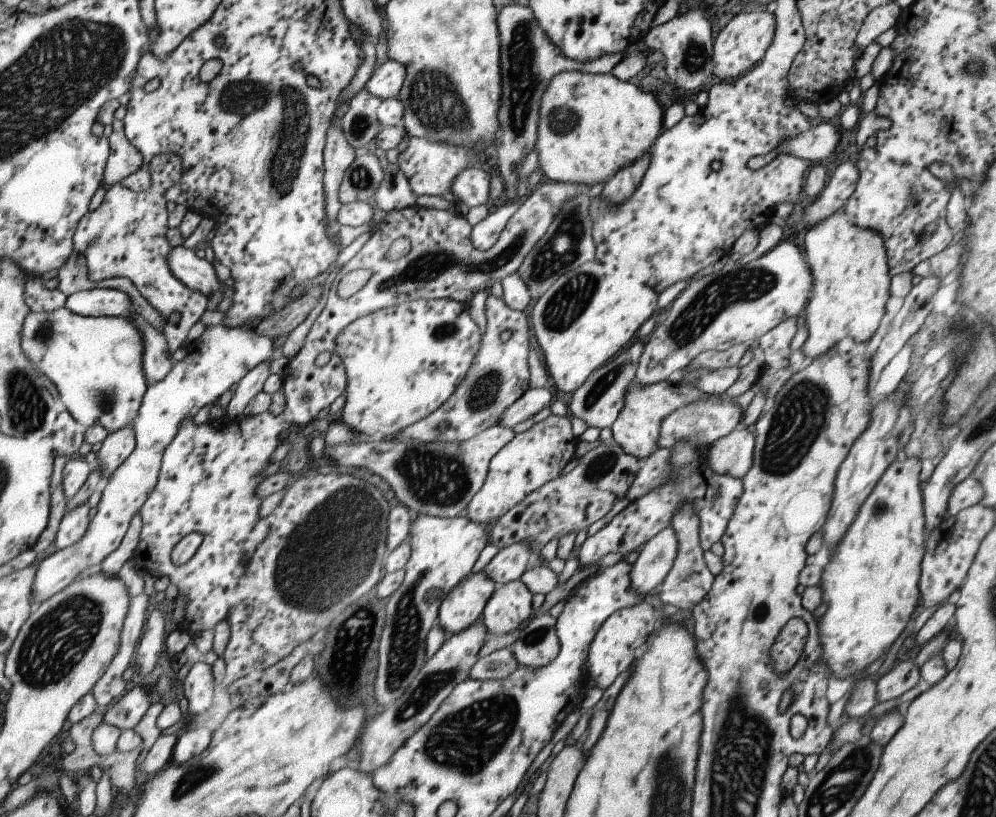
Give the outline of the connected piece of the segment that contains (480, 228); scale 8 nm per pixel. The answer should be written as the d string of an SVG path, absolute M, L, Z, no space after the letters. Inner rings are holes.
M509 202L507 206L499 206L495 212L491 212L484 220L470 228L469 242L475 250L487 251L495 245L503 226L519 208L518 202Z

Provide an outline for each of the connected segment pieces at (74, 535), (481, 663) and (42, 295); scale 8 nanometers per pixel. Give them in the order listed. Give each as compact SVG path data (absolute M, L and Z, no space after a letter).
M87 503L75 506L61 518L55 539L53 540L57 550L63 550L77 544L77 540L85 534L91 520L91 510Z
M505 647L495 650L482 658L478 658L476 663L470 668L468 678L476 681L504 679L518 665L509 647Z
M28 276L24 284L24 301L29 311L53 312L64 306L67 297L59 290L47 290L39 277Z

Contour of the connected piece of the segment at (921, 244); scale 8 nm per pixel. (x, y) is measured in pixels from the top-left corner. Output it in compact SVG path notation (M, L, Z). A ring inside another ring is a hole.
M865 147L854 164L859 179L841 208L845 222L861 230L873 230L881 236L889 277L910 272L919 262L950 246L953 240L951 229L945 222L950 187L915 159L880 160L875 148Z

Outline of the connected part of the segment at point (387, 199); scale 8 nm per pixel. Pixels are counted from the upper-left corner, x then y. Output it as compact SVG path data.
M387 162L386 168L382 171L381 182L373 194L377 208L387 213L393 210L413 208L416 205L416 199L416 195L413 194L399 166Z

